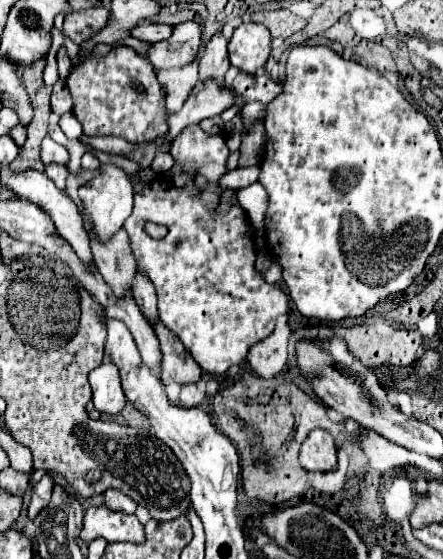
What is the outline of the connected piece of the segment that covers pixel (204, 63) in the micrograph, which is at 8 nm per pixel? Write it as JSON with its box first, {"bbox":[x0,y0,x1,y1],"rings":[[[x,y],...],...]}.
{"bbox":[199,30,229,84],"rings":[[[219,30],[209,42],[203,54],[199,54],[199,78],[201,80],[217,80],[223,84],[223,76],[229,70],[229,54],[227,54],[227,40]]]}

